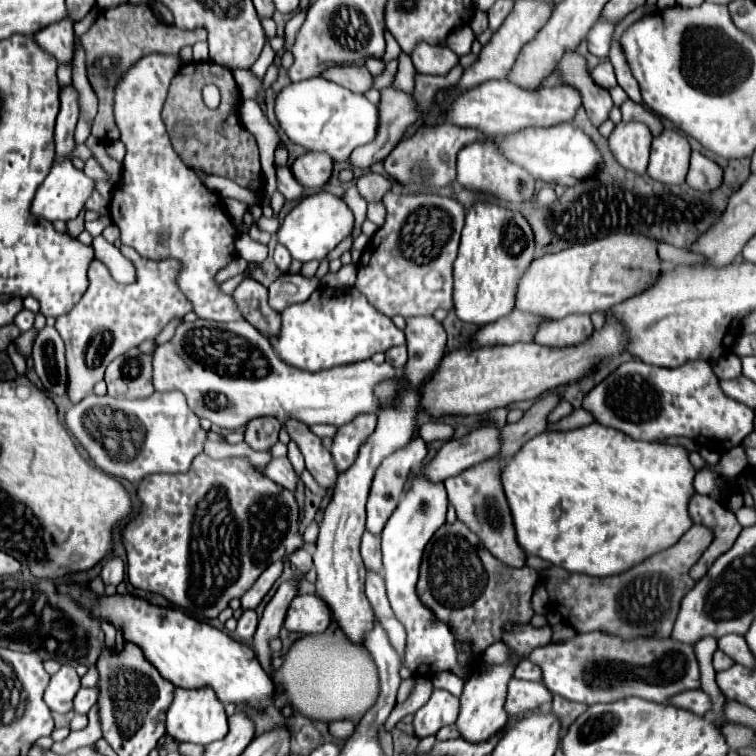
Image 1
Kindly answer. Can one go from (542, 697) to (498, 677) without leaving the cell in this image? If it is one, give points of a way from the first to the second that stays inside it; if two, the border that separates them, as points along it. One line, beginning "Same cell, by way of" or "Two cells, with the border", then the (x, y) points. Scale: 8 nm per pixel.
Two cells, with the border (510, 718), (507, 715), (507, 712), (505, 711), (504, 704), (508, 693), (509, 681), (513, 678)

